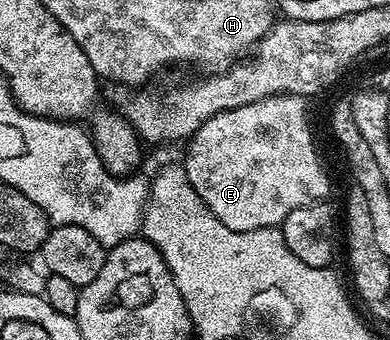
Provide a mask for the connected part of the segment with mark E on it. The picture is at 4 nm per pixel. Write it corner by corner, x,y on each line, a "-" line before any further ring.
287,94
221,112
208,118
185,145
188,182
228,230
276,228
292,210
327,199
330,180
314,149
306,104
303,97

